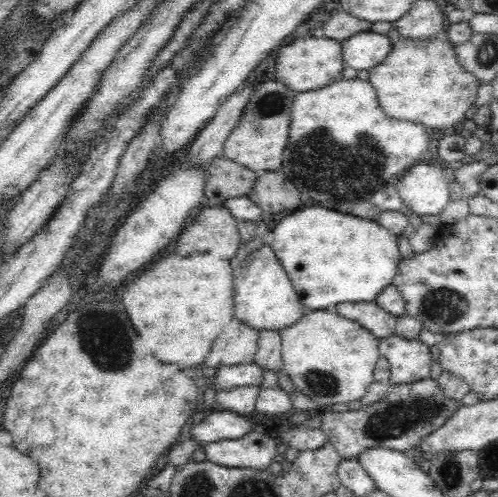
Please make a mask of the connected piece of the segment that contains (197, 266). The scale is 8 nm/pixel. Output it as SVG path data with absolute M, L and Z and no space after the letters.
M170 254L154 262L148 270L144 270L140 276L136 276L124 290L124 306L126 312L140 334L144 346L156 354L162 362L168 364L180 364L180 368L196 366L204 362L204 358L210 352L212 342L218 338L221 330L233 318L234 310L234 287L233 269L230 260L221 256L210 254L194 254L194 256L178 256Z

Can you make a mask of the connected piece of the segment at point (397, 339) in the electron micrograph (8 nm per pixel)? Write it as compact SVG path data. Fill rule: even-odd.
M396 334L381 338L379 353L389 362L391 385L416 382L430 376L430 348L419 338L402 338Z

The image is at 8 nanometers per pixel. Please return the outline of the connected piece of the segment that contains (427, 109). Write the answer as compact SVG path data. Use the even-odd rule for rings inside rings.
M438 37L422 40L400 38L380 64L368 69L369 83L374 87L378 104L386 116L440 130L454 127L465 119L466 112L474 105L476 91L482 82L459 65L454 47L450 41Z

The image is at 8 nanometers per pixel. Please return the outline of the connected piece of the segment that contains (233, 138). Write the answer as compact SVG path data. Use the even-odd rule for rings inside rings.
M278 80L264 81L257 86L245 104L238 124L230 132L221 156L258 173L280 169L289 142L290 118L296 95L296 91Z

